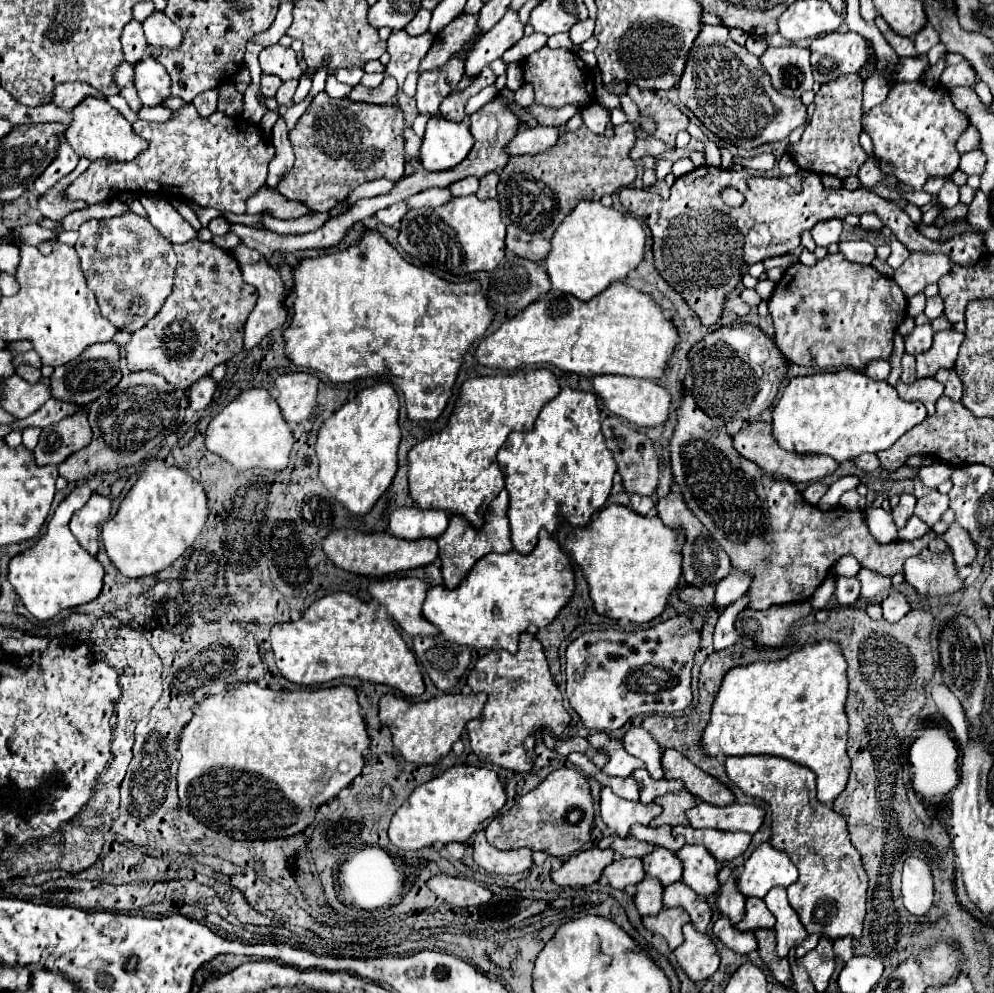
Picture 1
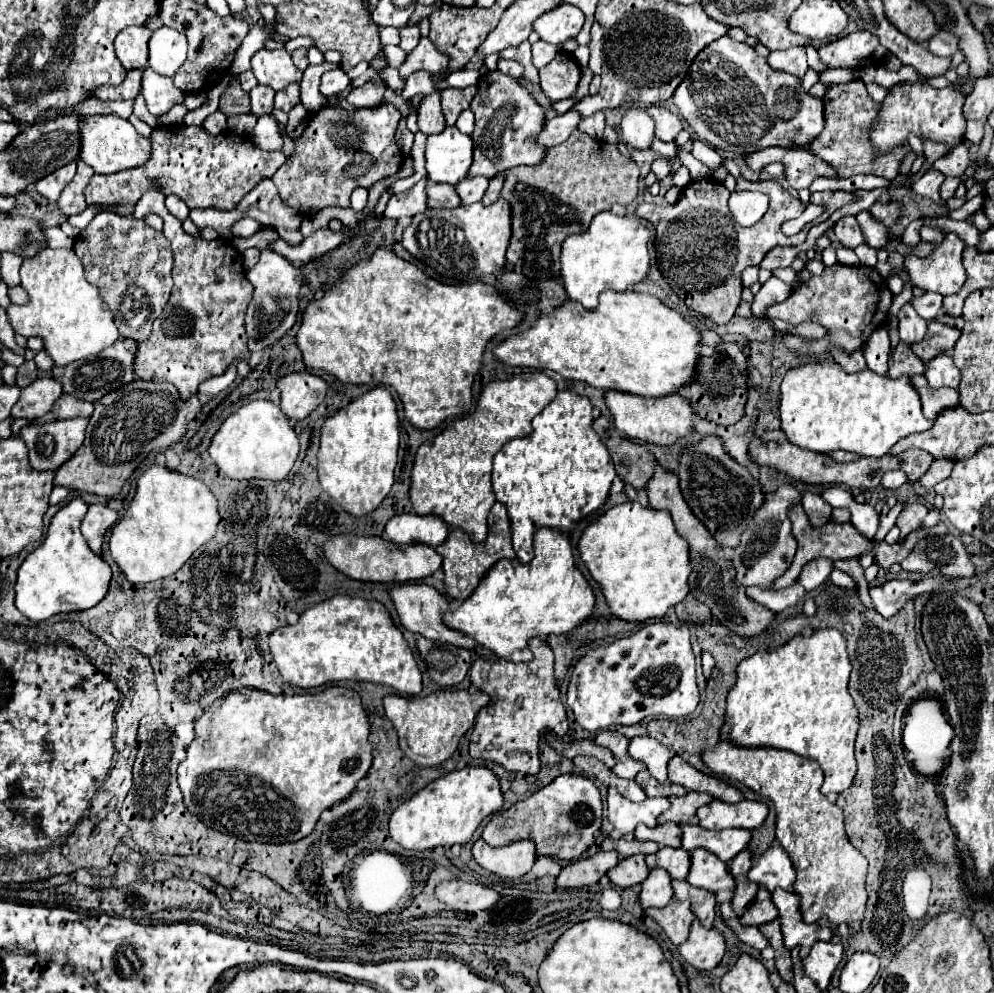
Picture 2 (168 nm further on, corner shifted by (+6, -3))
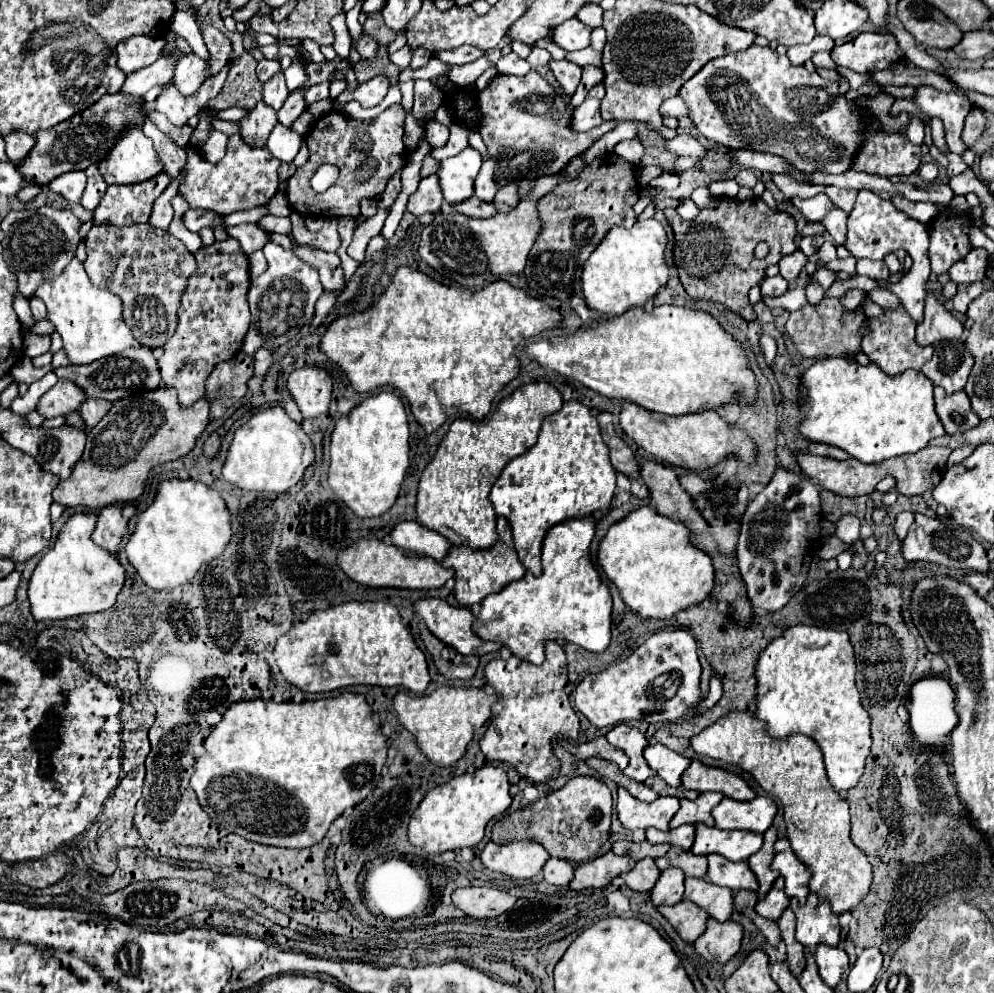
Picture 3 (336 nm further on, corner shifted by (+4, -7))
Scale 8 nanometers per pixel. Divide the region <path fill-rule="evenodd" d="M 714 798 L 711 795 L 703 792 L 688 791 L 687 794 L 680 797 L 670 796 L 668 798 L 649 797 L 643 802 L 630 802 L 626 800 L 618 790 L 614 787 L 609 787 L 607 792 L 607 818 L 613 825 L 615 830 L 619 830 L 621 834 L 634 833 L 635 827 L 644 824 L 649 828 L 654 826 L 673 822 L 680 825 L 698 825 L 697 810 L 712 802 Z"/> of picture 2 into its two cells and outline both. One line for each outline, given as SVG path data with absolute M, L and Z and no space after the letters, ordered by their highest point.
M609 787L607 792L607 818L621 834L634 833L635 827L644 824L649 828L657 826L656 818L670 808L668 798L649 797L643 802L630 802L618 790Z
M688 791L680 797L670 796L670 808L656 818L657 825L673 822L680 825L698 825L697 810L714 798L703 792Z

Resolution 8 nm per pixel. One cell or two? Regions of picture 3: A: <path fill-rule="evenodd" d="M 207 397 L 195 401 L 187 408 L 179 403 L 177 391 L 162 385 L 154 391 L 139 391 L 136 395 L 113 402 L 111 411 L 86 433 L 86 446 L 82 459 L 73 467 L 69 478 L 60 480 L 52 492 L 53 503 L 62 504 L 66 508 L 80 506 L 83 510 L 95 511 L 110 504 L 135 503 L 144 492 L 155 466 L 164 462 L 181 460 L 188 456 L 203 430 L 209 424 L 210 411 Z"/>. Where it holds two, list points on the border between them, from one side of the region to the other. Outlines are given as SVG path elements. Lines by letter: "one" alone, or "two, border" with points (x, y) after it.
A: one

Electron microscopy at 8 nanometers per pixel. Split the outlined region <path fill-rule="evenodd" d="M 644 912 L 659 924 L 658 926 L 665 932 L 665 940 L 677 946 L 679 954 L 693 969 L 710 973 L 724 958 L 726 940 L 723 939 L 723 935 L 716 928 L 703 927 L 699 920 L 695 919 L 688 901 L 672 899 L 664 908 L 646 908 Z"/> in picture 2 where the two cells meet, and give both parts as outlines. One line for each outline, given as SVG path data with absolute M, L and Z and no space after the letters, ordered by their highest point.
M672 899L664 908L646 908L644 912L659 924L658 926L665 932L665 940L669 940L677 947L687 941L690 926L695 919L688 901Z
M694 919L686 942L677 947L679 954L690 967L710 973L724 958L726 940L716 928L705 928Z

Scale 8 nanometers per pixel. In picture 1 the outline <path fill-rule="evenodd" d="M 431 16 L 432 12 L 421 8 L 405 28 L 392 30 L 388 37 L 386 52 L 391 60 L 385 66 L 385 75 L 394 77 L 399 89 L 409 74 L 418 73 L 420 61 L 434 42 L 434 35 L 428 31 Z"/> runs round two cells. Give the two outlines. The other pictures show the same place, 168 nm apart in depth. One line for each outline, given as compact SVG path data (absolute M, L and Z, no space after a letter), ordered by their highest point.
M421 8L419 12L415 14L415 17L411 19L411 22L405 27L408 35L417 36L422 35L422 33L427 33L429 30L429 25L431 22L432 12L427 9Z
M405 28L392 30L386 42L391 60L385 66L385 75L394 77L401 89L409 74L418 73L420 61L427 56L432 42L434 35L428 30L417 36L408 35Z

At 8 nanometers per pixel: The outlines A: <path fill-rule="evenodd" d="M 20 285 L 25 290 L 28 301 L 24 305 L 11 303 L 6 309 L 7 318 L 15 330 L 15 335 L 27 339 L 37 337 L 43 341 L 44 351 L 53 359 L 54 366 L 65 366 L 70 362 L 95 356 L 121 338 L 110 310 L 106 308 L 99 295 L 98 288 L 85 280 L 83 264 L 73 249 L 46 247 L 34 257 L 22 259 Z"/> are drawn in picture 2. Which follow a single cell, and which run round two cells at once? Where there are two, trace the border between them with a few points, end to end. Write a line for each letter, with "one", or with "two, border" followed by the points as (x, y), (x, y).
A: one

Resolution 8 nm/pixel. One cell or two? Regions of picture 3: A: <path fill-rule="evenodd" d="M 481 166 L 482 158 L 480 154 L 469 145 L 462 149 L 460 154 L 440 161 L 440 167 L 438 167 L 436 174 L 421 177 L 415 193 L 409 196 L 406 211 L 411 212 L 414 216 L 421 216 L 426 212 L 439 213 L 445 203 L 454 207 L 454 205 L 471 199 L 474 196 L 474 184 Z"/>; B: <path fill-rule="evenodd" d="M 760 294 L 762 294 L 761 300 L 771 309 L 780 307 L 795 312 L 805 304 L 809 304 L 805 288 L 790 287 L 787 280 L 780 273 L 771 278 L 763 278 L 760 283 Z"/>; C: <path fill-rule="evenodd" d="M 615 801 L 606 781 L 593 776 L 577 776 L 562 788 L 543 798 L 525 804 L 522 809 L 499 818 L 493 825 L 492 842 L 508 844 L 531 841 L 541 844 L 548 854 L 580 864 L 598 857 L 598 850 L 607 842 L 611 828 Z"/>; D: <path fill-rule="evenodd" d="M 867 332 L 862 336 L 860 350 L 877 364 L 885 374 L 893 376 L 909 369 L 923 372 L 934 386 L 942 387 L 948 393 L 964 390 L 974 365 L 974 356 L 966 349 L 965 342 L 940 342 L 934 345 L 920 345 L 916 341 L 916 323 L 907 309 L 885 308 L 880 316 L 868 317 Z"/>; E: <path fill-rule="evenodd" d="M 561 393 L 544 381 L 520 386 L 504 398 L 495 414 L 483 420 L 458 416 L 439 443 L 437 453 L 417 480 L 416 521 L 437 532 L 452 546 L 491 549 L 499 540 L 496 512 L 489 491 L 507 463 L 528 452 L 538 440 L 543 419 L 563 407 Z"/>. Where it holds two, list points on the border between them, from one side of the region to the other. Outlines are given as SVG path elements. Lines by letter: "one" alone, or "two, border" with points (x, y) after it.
A: two, border (436, 172), (440, 188), (444, 203)
B: two, border (789, 286), (782, 295), (776, 297), (762, 296)
C: one
D: two, border (934, 345), (930, 358), (920, 370)
E: one

